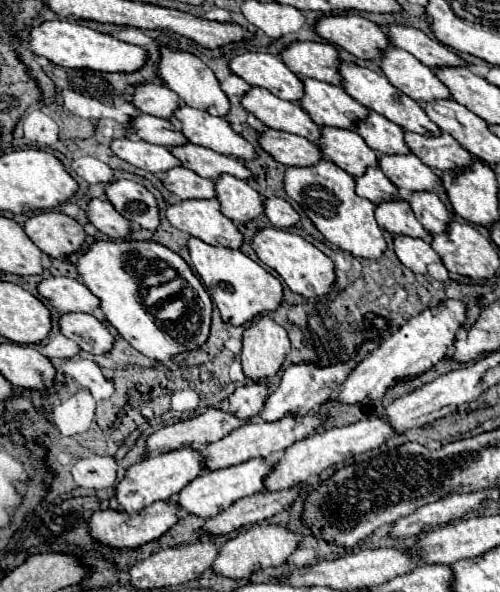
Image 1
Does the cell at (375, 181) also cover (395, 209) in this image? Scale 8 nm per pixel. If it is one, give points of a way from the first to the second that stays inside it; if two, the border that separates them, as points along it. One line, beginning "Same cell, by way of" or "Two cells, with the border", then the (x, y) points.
Two cells, with the border (376, 205), (380, 204), (381, 202), (386, 202), (389, 200), (400, 200), (404, 197)

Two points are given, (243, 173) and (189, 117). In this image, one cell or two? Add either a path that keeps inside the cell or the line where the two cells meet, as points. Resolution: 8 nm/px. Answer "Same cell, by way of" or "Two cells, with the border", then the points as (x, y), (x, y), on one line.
Two cells, with the border (188, 141), (199, 146), (204, 146), (205, 148), (211, 148), (211, 150), (219, 152), (219, 154), (225, 154), (225, 156), (234, 156), (240, 159)

